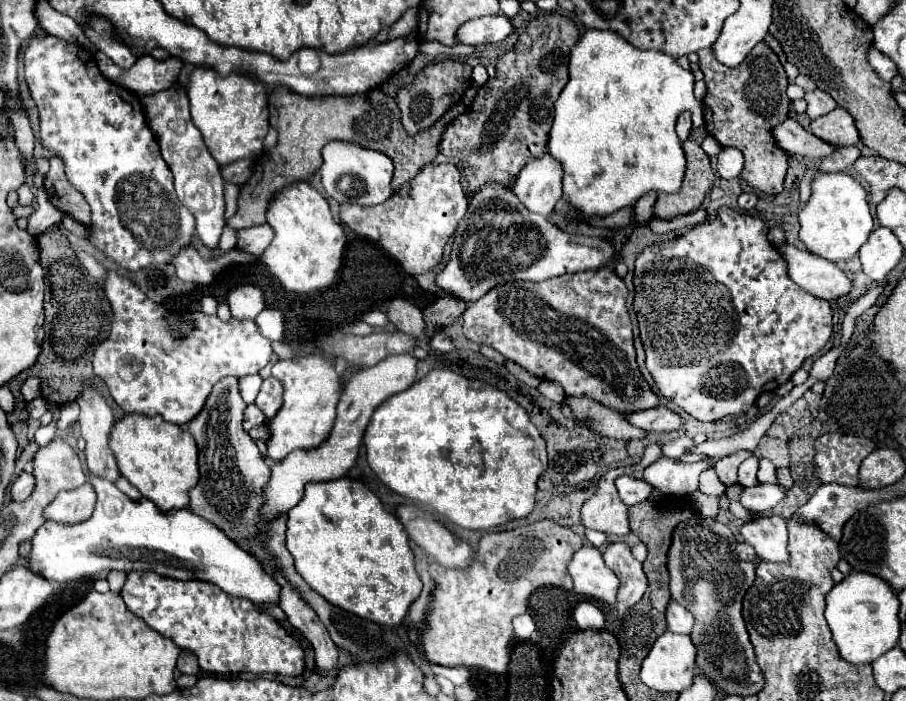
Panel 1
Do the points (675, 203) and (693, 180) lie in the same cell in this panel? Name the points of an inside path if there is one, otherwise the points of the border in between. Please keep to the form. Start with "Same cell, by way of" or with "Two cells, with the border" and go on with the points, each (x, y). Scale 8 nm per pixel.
Same cell, by way of (687, 191)

